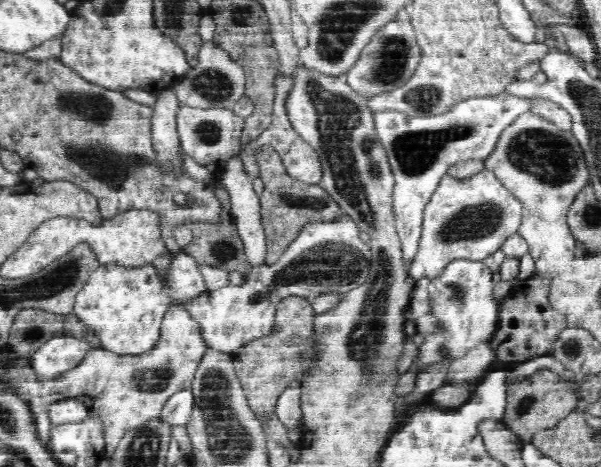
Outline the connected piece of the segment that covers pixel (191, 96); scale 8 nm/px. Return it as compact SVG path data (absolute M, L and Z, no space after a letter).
M214 39L203 41L197 53L199 60L183 78L175 83L170 90L176 95L181 105L190 107L232 107L245 93L245 73L243 67L231 56L229 51L220 47Z

